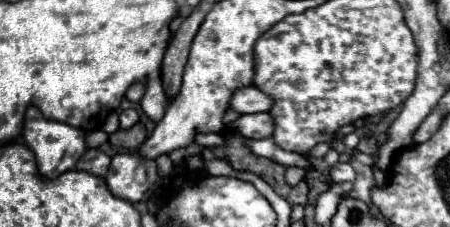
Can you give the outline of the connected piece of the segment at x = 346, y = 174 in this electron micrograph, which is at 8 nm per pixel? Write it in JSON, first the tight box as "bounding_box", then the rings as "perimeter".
{"bounding_box":[330,163,356,182],"perimeter":[[[337,163],[330,170],[330,176],[333,182],[353,182],[356,178],[356,172],[350,163]]]}

